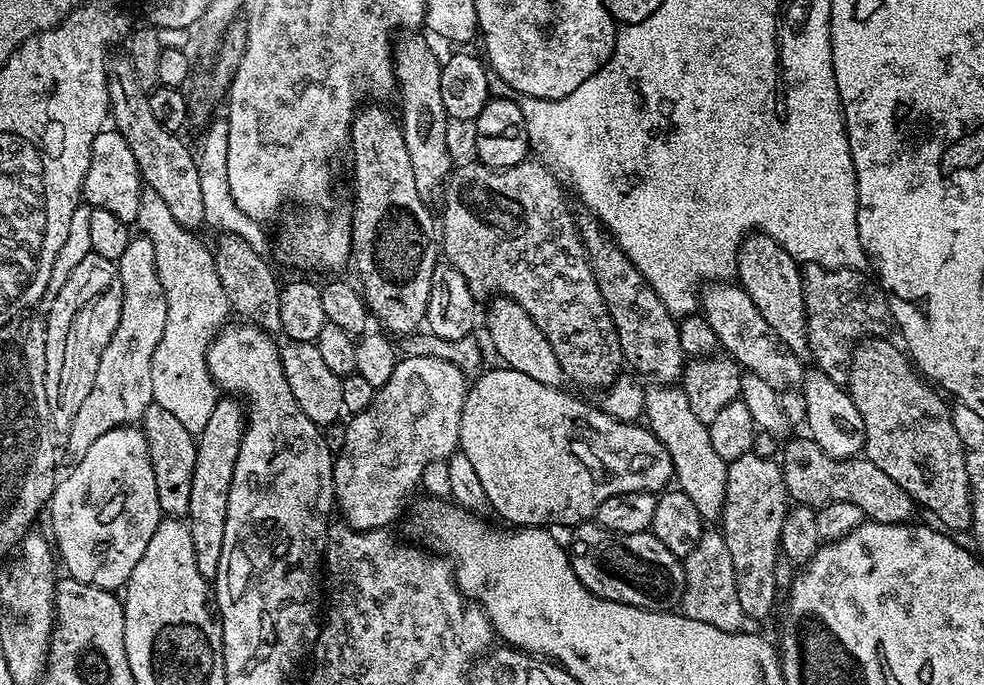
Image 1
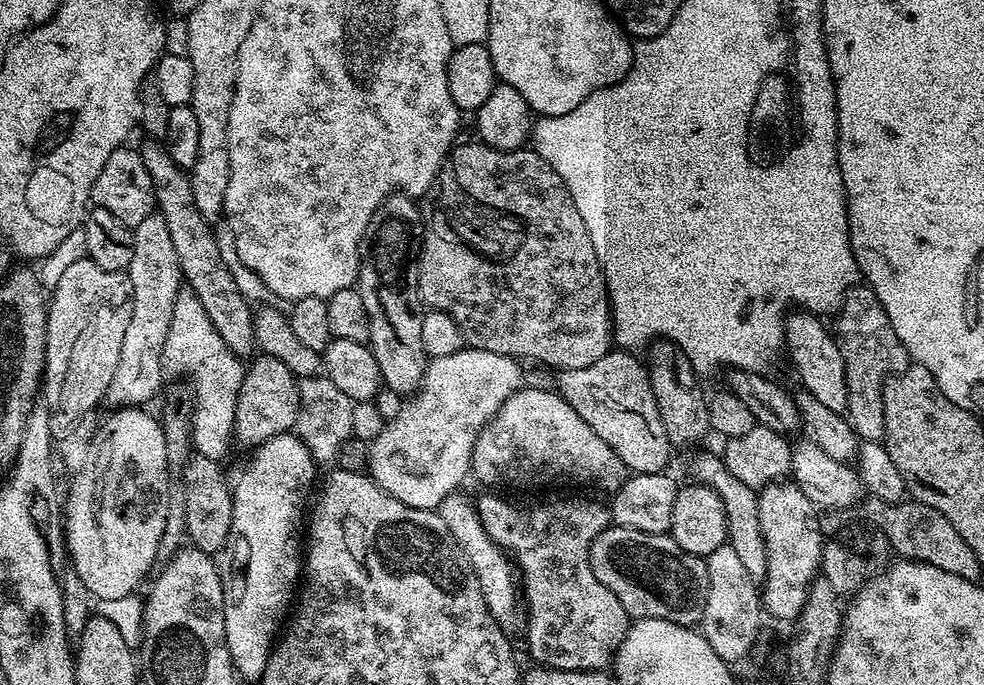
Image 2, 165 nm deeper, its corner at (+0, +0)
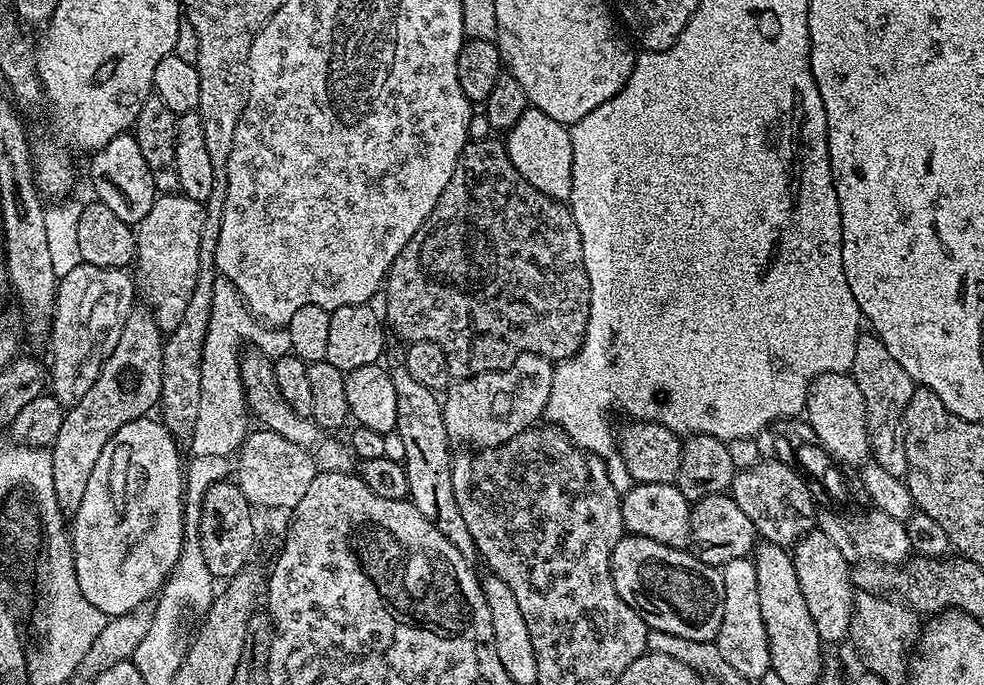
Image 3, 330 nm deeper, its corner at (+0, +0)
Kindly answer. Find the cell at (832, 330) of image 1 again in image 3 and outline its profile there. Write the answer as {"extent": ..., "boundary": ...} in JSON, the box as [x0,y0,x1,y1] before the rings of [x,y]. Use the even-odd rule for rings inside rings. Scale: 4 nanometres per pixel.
{"extent":[850,334,914,478],"boundary":[[[862,334],[854,350],[854,362],[850,369],[862,398],[866,398],[866,426],[868,427],[868,447],[871,459],[882,470],[901,478],[907,477],[906,434],[904,433],[904,415],[914,391],[914,381],[902,366],[894,359],[890,350],[875,334]]]}

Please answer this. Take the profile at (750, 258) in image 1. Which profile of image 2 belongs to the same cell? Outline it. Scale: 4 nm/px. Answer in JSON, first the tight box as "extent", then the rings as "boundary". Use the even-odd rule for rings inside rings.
{"extent":[784,310,848,413],"boundary":[[[803,310],[787,313],[784,322],[784,348],[796,367],[796,376],[801,380],[803,391],[814,394],[830,410],[843,413],[848,406],[846,394],[846,366],[842,350],[833,333],[823,324],[819,315]]]}

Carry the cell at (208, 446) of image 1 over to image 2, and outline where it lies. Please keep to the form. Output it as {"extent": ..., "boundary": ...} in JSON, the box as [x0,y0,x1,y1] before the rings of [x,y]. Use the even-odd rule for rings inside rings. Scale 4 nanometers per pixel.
{"extent":[232,354,300,450],"boundary":[[[260,354],[251,363],[247,365],[241,389],[238,390],[232,430],[235,443],[240,443],[242,447],[248,448],[247,450],[255,450],[259,444],[266,443],[272,436],[292,432],[300,409],[298,377],[286,370],[283,362],[278,362],[278,358]]]}

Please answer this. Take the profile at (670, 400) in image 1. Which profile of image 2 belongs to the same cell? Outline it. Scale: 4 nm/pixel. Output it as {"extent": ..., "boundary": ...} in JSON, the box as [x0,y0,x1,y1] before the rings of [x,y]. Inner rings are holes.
{"extent":[691,452,766,582],"boundary":[[[700,452],[692,460],[691,479],[698,484],[710,486],[722,498],[722,506],[726,506],[726,526],[728,539],[726,543],[738,554],[738,559],[743,562],[750,578],[757,582],[763,581],[766,574],[766,542],[762,538],[762,526],[758,522],[758,508],[756,498],[757,489],[738,482],[730,470],[726,470],[723,459],[712,452]]]}

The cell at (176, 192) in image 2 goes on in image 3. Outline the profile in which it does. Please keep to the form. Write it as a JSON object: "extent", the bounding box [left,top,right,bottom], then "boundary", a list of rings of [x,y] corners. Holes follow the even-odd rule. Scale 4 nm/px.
{"extent":[240,350,358,472],"boundary":[[[248,350],[240,357],[240,376],[242,390],[245,392],[245,402],[253,421],[256,420],[261,429],[286,438],[286,442],[294,442],[314,461],[320,472],[352,472],[358,461],[352,455],[352,449],[347,443],[335,440],[331,431],[319,428],[311,418],[305,418],[286,402],[286,394],[278,386],[278,374],[274,374],[275,359],[264,356],[257,350]]]}

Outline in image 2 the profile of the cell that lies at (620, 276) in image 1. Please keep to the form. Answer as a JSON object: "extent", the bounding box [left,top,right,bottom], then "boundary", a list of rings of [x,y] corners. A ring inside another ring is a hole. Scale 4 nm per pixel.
{"extent":[646,338,710,446],"boundary":[[[663,338],[655,341],[647,349],[646,367],[652,377],[654,402],[662,414],[662,426],[666,426],[668,440],[673,446],[696,444],[710,432],[710,414],[708,413],[709,397],[704,396],[704,388],[699,384],[698,373],[692,369],[690,358],[678,345]]]}

